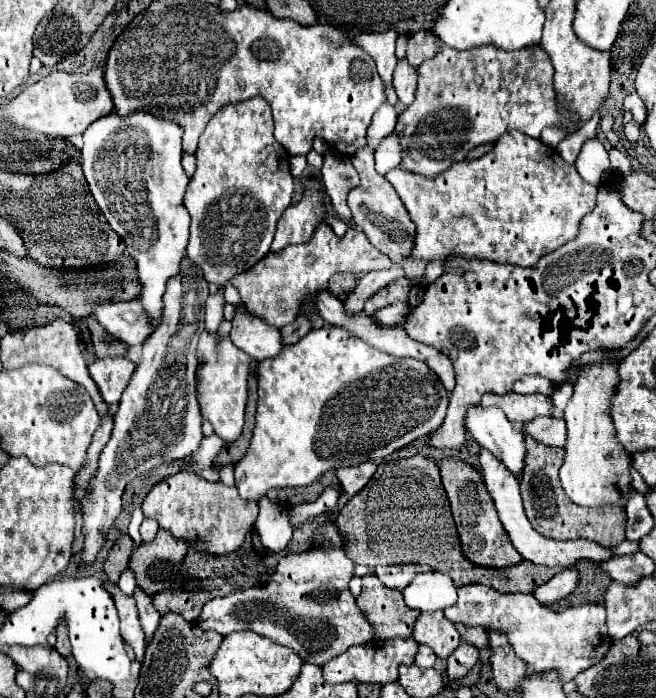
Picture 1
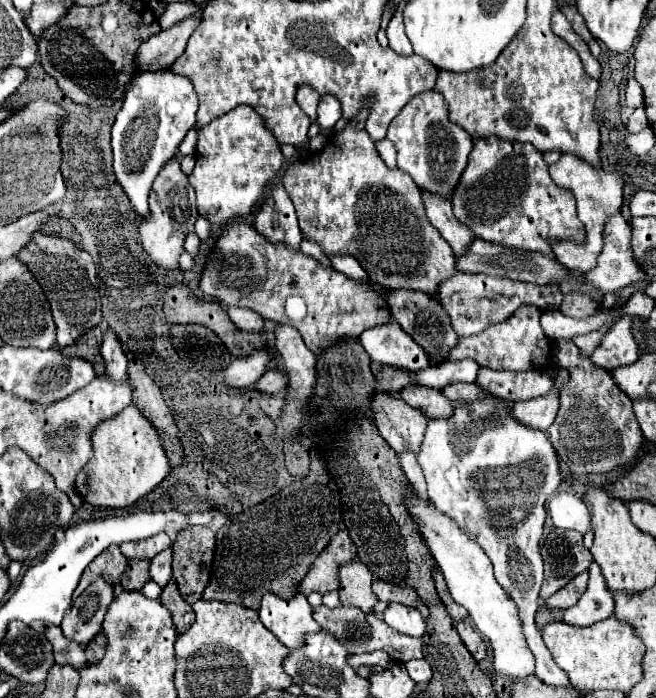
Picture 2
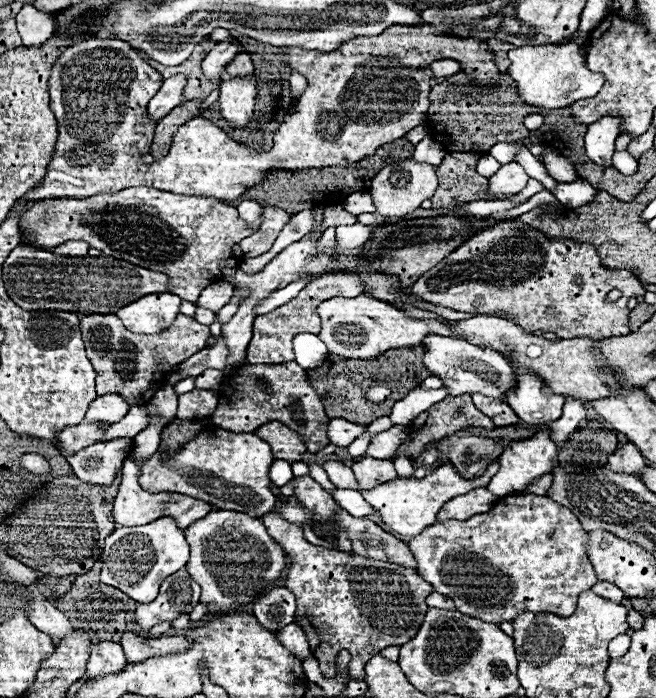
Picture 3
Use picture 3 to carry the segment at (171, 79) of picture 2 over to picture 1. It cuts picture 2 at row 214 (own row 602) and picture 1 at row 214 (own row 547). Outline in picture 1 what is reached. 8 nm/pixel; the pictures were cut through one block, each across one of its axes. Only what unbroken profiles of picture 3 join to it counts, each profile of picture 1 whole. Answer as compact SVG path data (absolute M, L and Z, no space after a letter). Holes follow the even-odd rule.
M136 112L128 118L108 114L84 132L82 168L90 192L110 226L120 234L126 252L136 260L142 292L138 296L152 332L162 322L166 282L180 272L188 244L190 214L182 204L188 176L182 168L182 128L174 122Z

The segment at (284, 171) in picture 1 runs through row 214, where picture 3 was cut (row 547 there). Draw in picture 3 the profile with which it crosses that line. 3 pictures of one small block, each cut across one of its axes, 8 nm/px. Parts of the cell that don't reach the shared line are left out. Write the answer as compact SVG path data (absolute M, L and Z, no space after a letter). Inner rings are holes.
M214 510L206 518L194 522L184 530L190 544L190 560L186 570L202 586L200 602L208 606L210 614L232 612L250 604L256 594L278 580L286 566L286 554L278 542L266 532L258 518L250 518L244 512Z

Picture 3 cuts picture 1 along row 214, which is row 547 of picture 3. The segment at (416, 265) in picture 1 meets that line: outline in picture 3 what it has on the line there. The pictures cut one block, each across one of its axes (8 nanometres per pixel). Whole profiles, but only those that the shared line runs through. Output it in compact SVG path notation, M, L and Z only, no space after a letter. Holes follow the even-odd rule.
M340 510L338 518L334 520L334 530L336 534L342 530L350 530L350 540L354 546L354 552L372 558L372 560L382 560L390 564L400 564L404 568L416 568L416 560L408 548L406 542L394 538L392 534L384 532L378 524L366 518L354 518Z

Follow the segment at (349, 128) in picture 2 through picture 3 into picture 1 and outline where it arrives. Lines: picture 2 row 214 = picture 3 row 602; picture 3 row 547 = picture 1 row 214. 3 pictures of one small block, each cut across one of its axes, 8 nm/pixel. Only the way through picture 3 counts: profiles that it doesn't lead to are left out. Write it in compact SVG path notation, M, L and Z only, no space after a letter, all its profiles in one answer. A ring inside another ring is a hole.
M308 180L304 186L304 198L298 204L290 204L284 210L284 216L280 216L272 242L272 252L278 252L288 244L308 242L314 228L322 220L324 220L322 184L318 184L316 180Z

